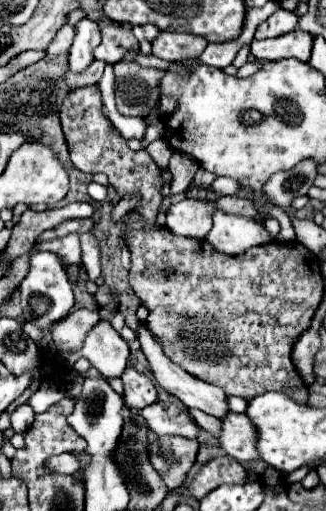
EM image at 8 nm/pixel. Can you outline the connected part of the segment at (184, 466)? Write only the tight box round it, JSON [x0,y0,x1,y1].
[149,435,197,491]

